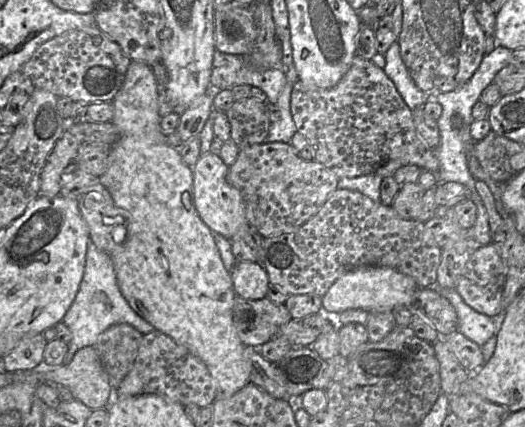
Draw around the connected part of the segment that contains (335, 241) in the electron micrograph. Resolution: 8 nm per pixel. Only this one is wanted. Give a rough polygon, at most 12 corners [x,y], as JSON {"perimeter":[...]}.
{"perimeter":[[340,188],[296,231],[263,237],[269,283],[322,297],[393,268],[436,287],[425,223]]}

